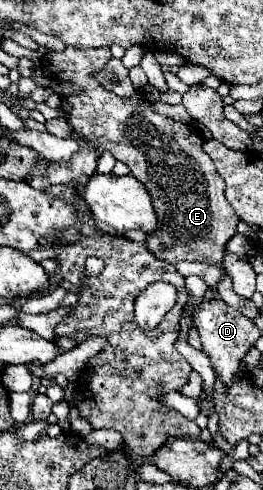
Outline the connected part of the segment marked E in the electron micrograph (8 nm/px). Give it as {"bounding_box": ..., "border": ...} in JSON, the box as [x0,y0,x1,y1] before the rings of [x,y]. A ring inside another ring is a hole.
{"bounding_box":[45,48,239,264],"border":[[[65,48],[63,52],[47,50],[45,58],[47,58],[45,68],[49,70],[49,74],[53,74],[59,82],[69,82],[79,88],[77,94],[67,96],[67,102],[71,104],[71,112],[67,120],[73,126],[75,134],[79,138],[93,140],[97,148],[107,150],[115,156],[115,160],[125,162],[131,174],[139,182],[143,182],[145,188],[149,190],[157,218],[159,218],[159,226],[151,236],[147,236],[147,248],[159,260],[169,264],[175,264],[179,260],[189,260],[189,262],[199,260],[205,264],[221,264],[225,244],[235,234],[239,218],[223,194],[225,184],[217,176],[213,160],[203,152],[203,138],[199,136],[199,132],[191,130],[191,126],[187,124],[181,124],[181,122],[175,122],[173,118],[157,114],[153,106],[141,96],[133,96],[127,100],[127,98],[119,98],[115,92],[107,92],[95,78],[95,72],[101,72],[103,66],[109,62],[111,58],[109,48],[85,48],[85,50]]]}

